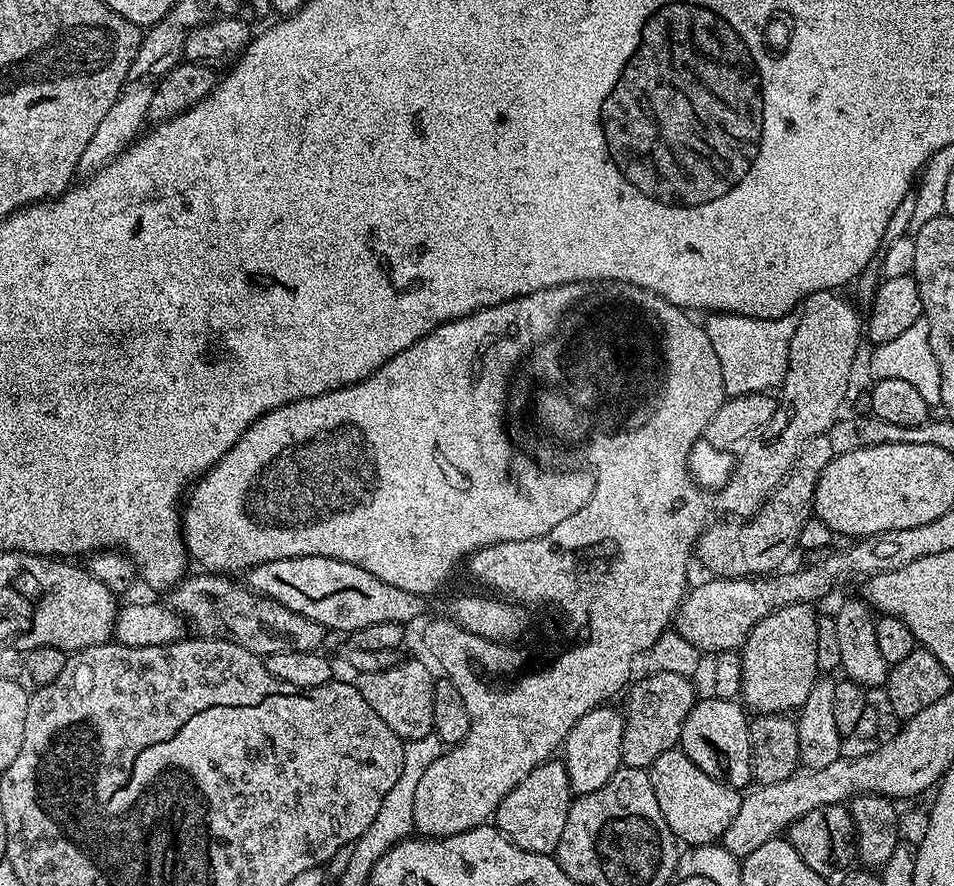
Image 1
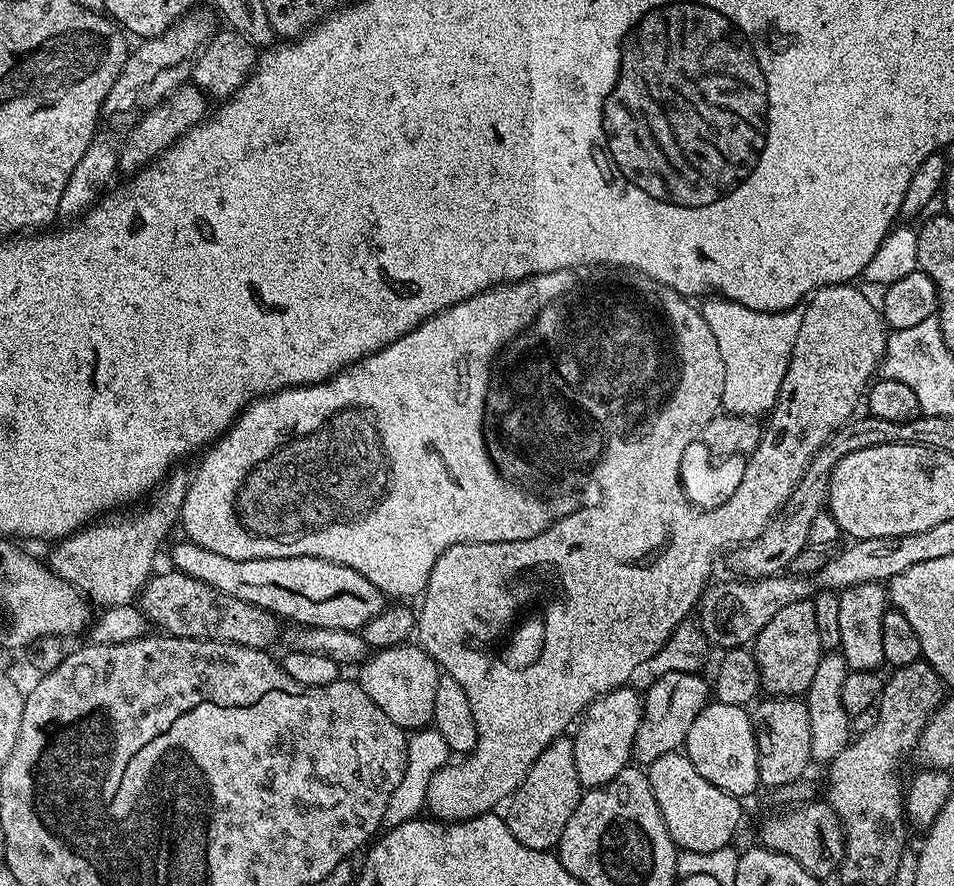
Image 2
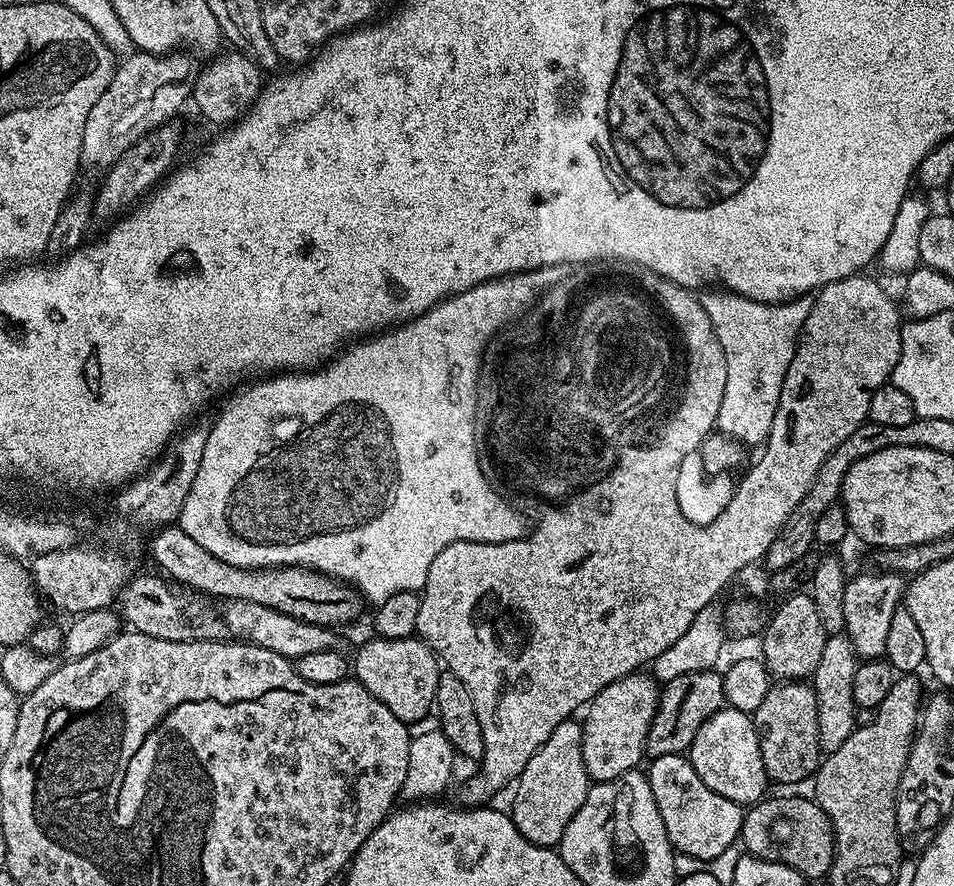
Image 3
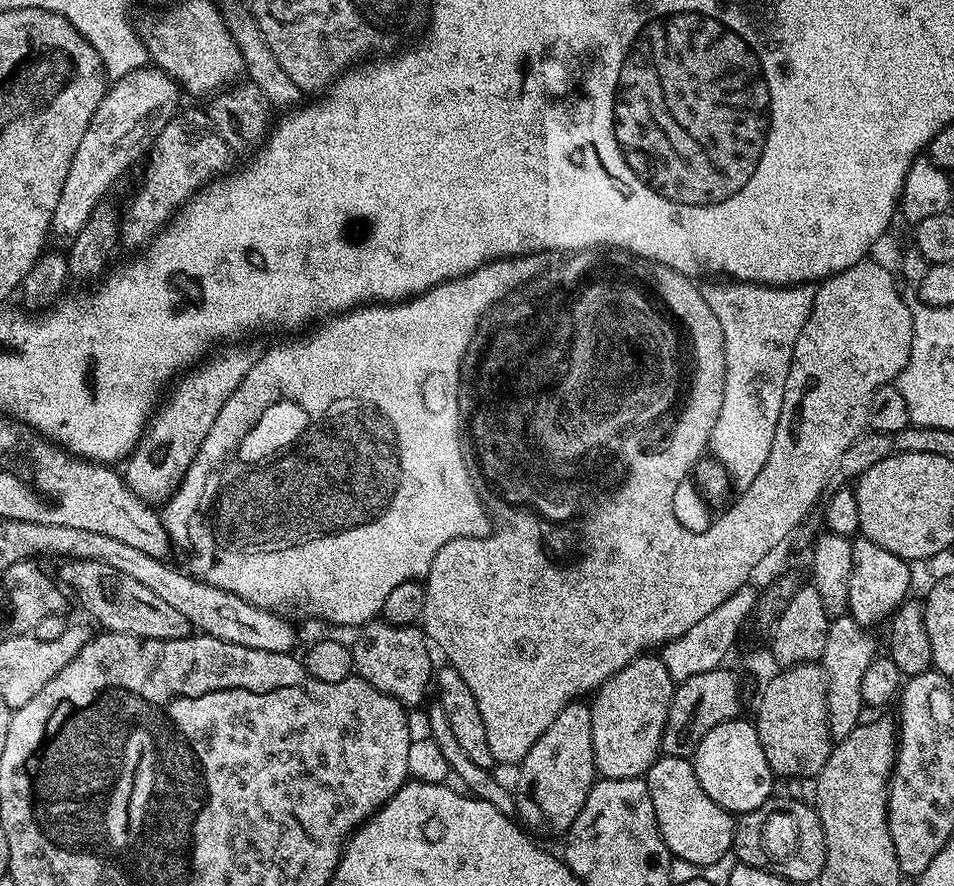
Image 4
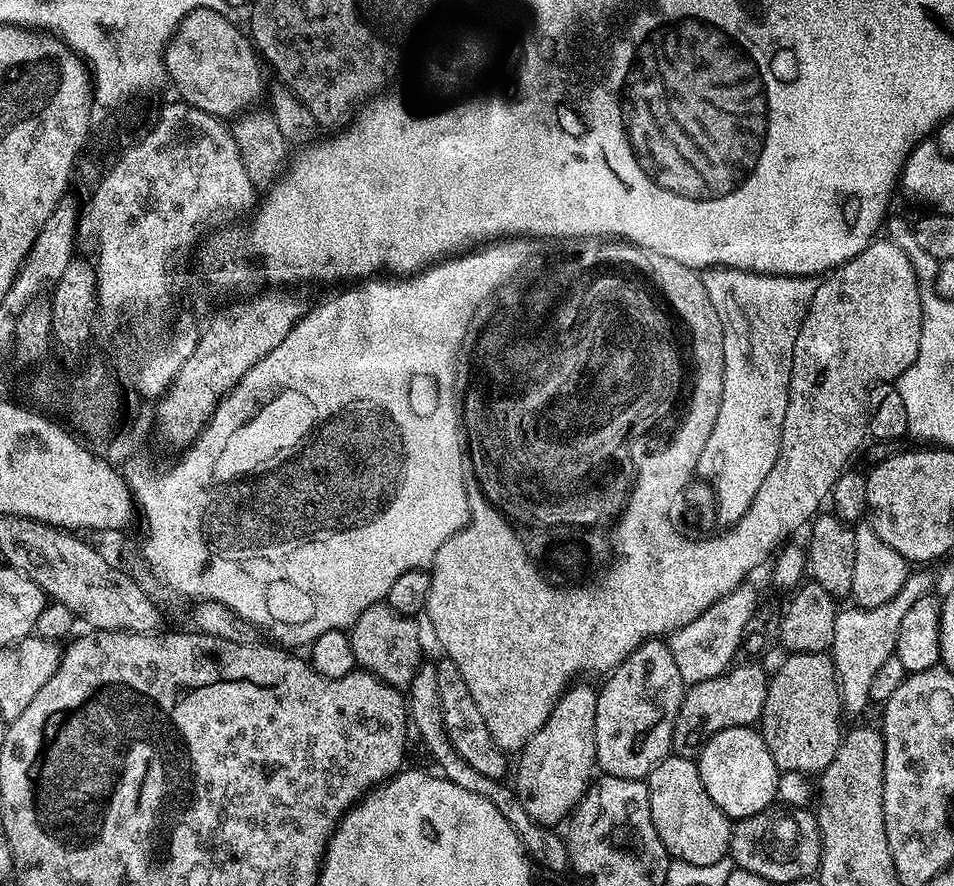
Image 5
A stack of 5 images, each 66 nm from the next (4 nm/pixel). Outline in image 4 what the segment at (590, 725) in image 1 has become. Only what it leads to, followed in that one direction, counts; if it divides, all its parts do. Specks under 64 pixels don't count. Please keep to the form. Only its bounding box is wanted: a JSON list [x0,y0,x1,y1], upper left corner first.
[590,654,676,780]

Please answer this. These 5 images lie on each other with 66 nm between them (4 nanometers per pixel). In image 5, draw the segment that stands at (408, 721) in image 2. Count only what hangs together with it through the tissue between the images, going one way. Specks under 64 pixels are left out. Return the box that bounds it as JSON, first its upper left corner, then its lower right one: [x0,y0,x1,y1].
[350,602,420,690]

